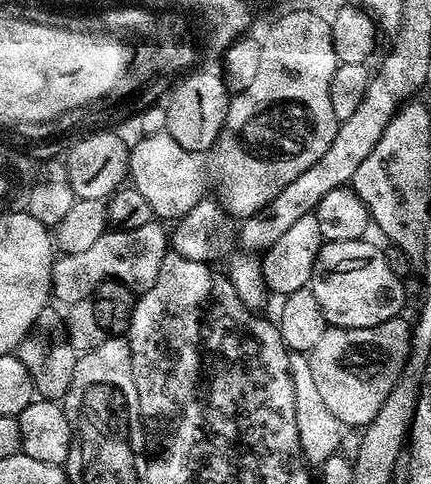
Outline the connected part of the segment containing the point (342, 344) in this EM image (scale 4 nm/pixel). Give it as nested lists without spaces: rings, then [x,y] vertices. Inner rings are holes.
[[[402,316],[390,318],[372,328],[330,326],[320,336],[320,344],[309,351],[313,379],[321,398],[345,427],[365,428],[376,412],[380,412],[388,392],[392,392],[410,352],[412,326],[404,319]]]

